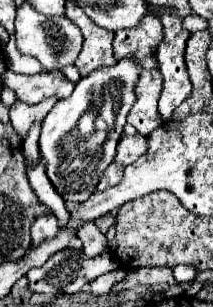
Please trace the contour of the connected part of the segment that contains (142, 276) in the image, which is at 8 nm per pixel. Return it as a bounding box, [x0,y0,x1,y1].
[113,266,173,290]

